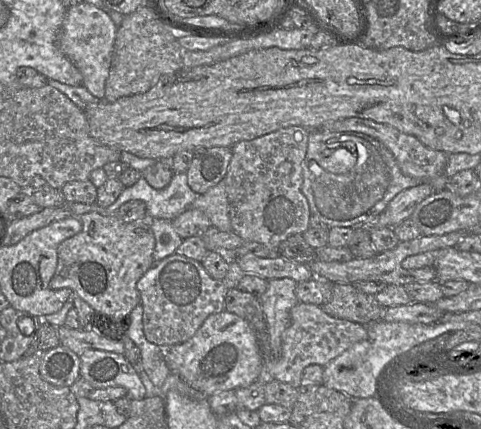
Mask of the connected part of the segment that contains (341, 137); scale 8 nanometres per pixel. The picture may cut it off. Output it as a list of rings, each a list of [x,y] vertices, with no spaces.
[[[321,129],[310,130],[308,136],[306,155],[304,160],[302,161],[302,177],[303,177],[303,182],[302,182],[301,190],[308,201],[310,213],[318,217],[320,220],[326,223],[330,228],[331,227],[355,227],[356,225],[360,225],[360,223],[363,223],[369,217],[374,217],[382,213],[387,207],[387,205],[389,204],[389,202],[402,190],[423,183],[417,179],[405,176],[400,170],[393,154],[380,141],[368,135],[365,135],[363,133],[330,132]]]

